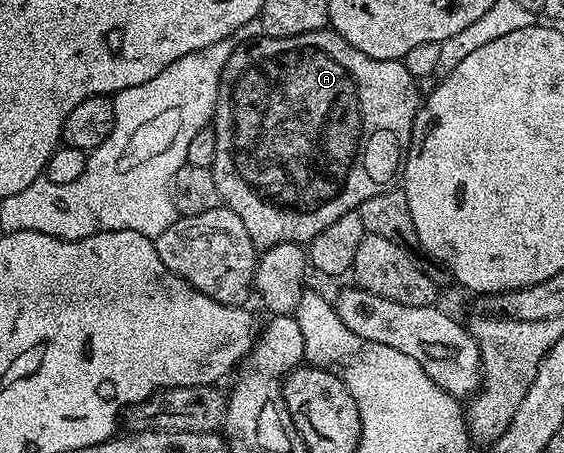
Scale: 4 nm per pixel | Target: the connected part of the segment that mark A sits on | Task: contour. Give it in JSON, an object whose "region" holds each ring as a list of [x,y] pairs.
{"region":[[[330,27],[313,30],[309,34],[293,34],[293,38],[273,38],[263,36],[252,39],[236,48],[235,53],[228,58],[221,70],[219,93],[215,103],[213,127],[217,138],[217,154],[213,171],[219,187],[220,201],[245,222],[245,230],[249,230],[249,238],[256,249],[272,248],[278,244],[310,244],[325,226],[337,222],[341,214],[356,211],[365,198],[373,198],[373,194],[388,191],[391,179],[398,177],[401,165],[411,147],[411,131],[415,125],[415,114],[421,107],[421,97],[417,87],[416,77],[405,70],[402,60],[378,60],[345,42],[341,34]]]}

